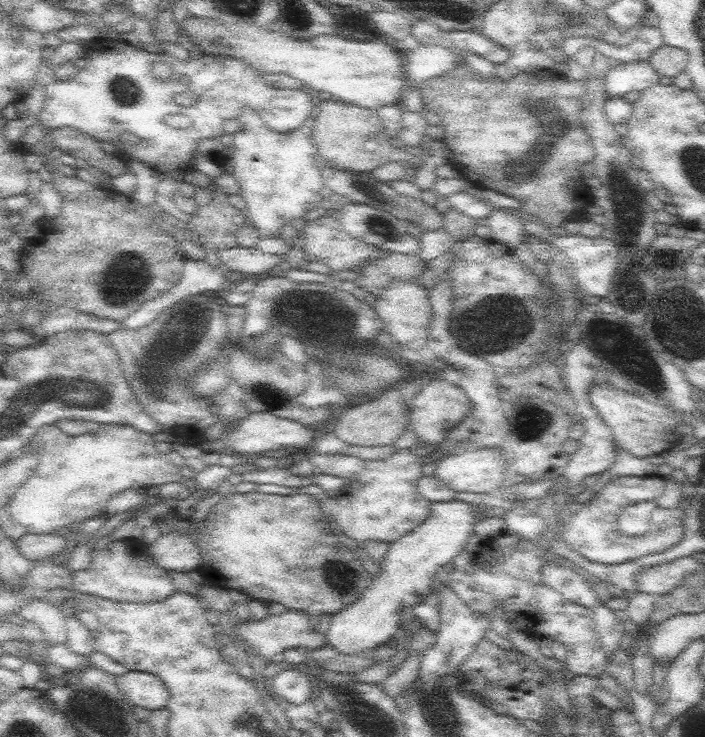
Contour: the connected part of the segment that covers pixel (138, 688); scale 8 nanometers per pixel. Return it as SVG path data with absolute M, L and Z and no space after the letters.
M129 671L118 676L116 681L133 705L148 710L167 708L170 693L166 683L157 674Z

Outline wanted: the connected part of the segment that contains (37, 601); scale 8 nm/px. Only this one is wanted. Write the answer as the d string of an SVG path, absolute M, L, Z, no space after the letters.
M33 598L19 612L24 621L34 621L45 634L44 641L52 645L67 644L67 622L64 620L64 610L46 602L43 598Z

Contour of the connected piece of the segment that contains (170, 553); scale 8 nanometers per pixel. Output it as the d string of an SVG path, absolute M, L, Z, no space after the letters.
M182 533L160 535L156 542L149 546L151 557L162 566L162 569L173 573L190 573L203 564L201 548L197 542Z

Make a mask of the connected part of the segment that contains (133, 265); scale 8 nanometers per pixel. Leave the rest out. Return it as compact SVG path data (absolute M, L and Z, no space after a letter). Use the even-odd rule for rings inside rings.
M58 166L52 168L51 173L54 186L62 195L61 213L43 220L40 223L41 233L27 240L20 253L21 271L32 292L41 300L50 300L84 314L121 323L145 302L158 298L180 280L186 261L185 254L180 249L181 241L164 228L168 216L156 202L150 206L140 206L136 199L119 191L94 187L76 175L66 176L61 169L58 170ZM114 264L122 270L110 270Z

